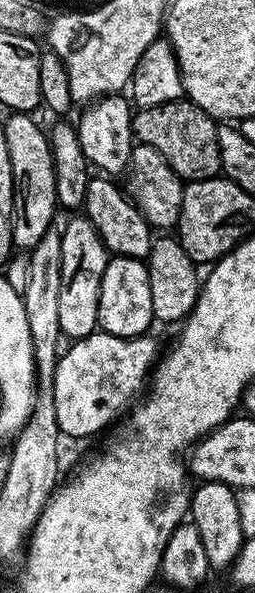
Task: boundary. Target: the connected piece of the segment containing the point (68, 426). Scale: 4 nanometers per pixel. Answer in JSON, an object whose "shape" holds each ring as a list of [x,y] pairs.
{"shape":[[[95,330],[90,336],[73,341],[71,348],[59,355],[54,388],[56,422],[63,437],[82,440],[94,436],[139,399],[138,391],[143,391],[160,356],[160,347],[152,337],[147,334],[124,338]]]}

